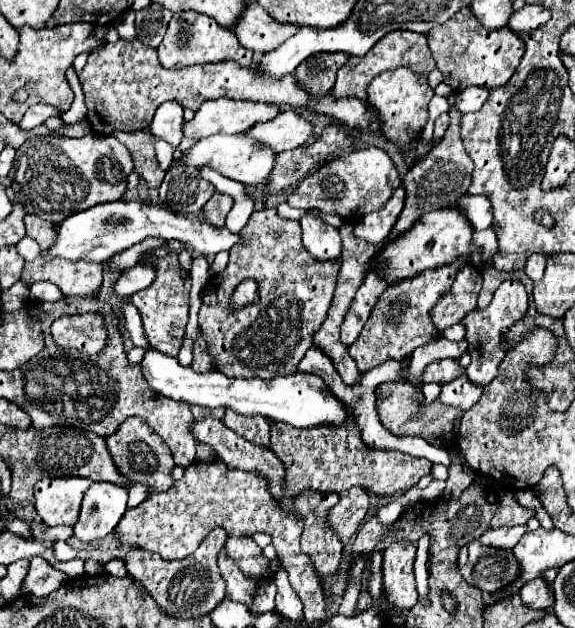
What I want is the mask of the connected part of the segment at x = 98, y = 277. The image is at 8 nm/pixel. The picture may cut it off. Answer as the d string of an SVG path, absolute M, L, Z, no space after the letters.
M42 253L32 263L26 263L22 271L22 281L32 285L36 281L50 281L60 287L64 295L84 295L96 297L102 287L104 269L100 263L90 261L50 261L44 263Z

